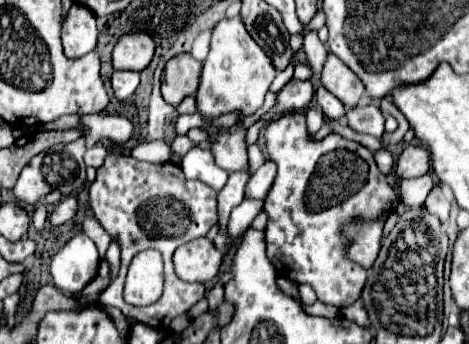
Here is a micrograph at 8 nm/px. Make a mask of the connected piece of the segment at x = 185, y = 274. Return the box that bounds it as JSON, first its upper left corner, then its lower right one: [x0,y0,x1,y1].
[174,237,222,283]

